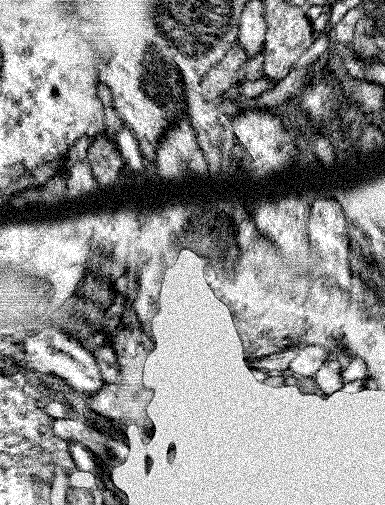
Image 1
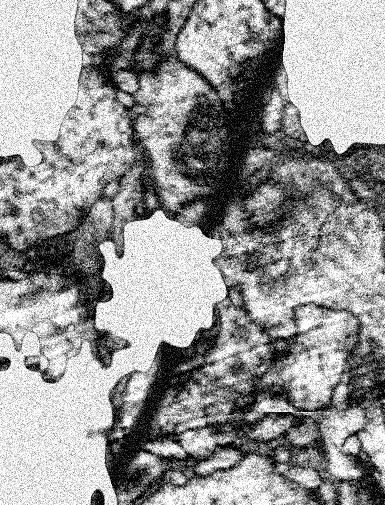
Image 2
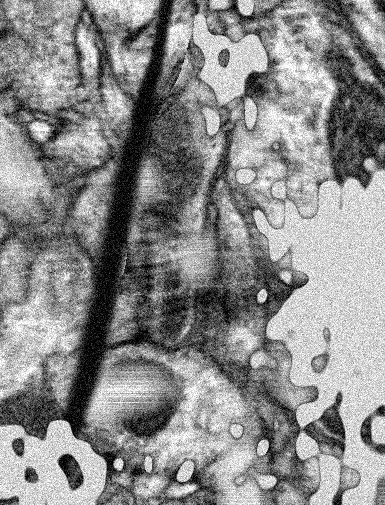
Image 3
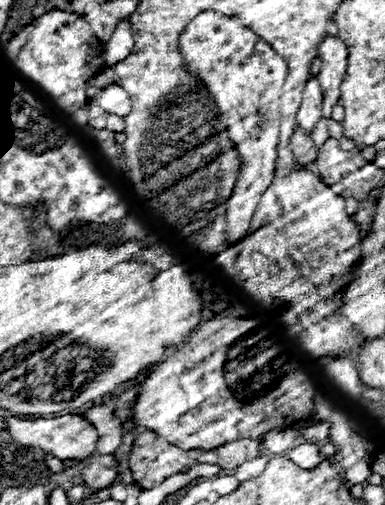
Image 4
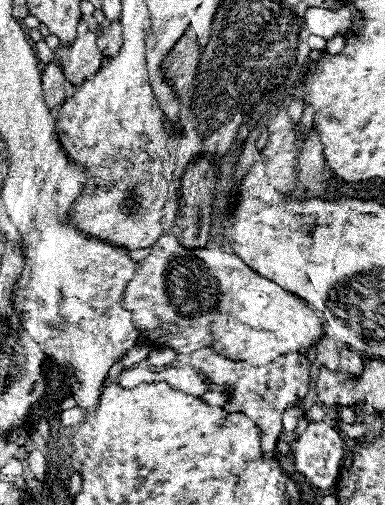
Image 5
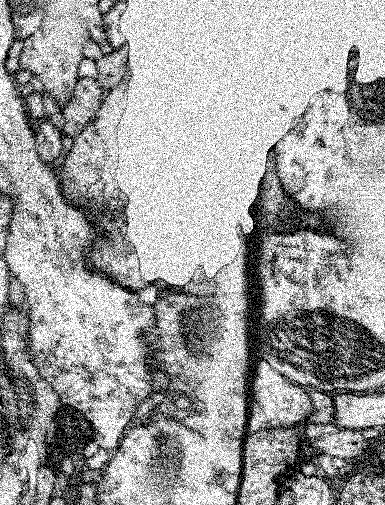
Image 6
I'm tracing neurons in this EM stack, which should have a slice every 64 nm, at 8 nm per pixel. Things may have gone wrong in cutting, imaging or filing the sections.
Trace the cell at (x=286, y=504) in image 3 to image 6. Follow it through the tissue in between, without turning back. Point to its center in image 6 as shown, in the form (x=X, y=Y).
(x=343, y=444)

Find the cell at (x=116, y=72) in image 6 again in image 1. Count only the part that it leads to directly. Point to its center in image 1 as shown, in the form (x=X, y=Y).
(x=233, y=70)

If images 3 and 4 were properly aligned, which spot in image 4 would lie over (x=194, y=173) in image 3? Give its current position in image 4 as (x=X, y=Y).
(x=160, y=184)

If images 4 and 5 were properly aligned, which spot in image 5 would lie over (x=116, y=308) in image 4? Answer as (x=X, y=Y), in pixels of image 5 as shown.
(x=330, y=258)

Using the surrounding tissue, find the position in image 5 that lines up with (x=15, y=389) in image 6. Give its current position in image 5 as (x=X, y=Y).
(x=0, y=343)

